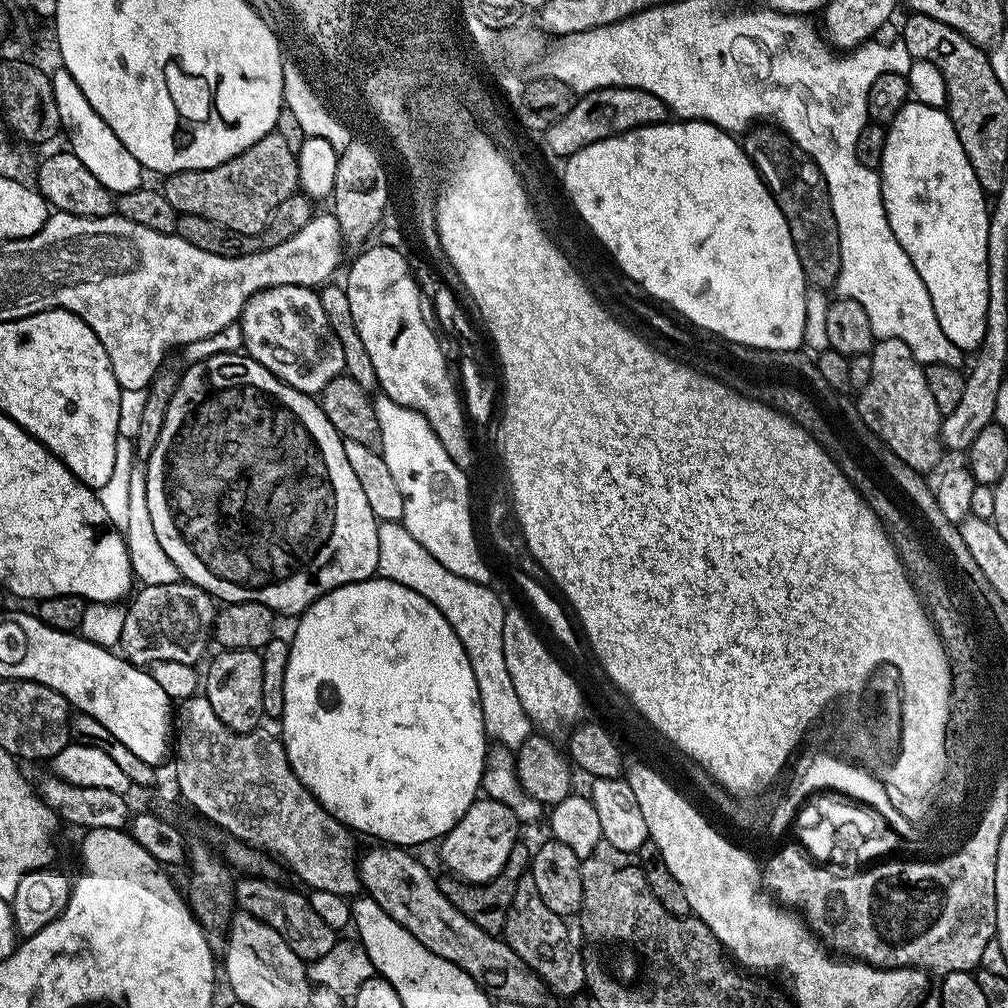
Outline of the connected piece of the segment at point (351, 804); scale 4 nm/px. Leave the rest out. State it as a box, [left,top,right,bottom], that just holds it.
[278,578,490,846]

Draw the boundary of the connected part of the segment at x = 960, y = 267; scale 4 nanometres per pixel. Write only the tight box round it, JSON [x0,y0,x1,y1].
[878,98,990,353]

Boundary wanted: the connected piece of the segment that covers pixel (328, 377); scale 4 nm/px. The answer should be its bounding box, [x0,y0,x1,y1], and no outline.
[238,284,345,396]

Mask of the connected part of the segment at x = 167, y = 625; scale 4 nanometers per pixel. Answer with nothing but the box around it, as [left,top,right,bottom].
[118,582,217,666]

